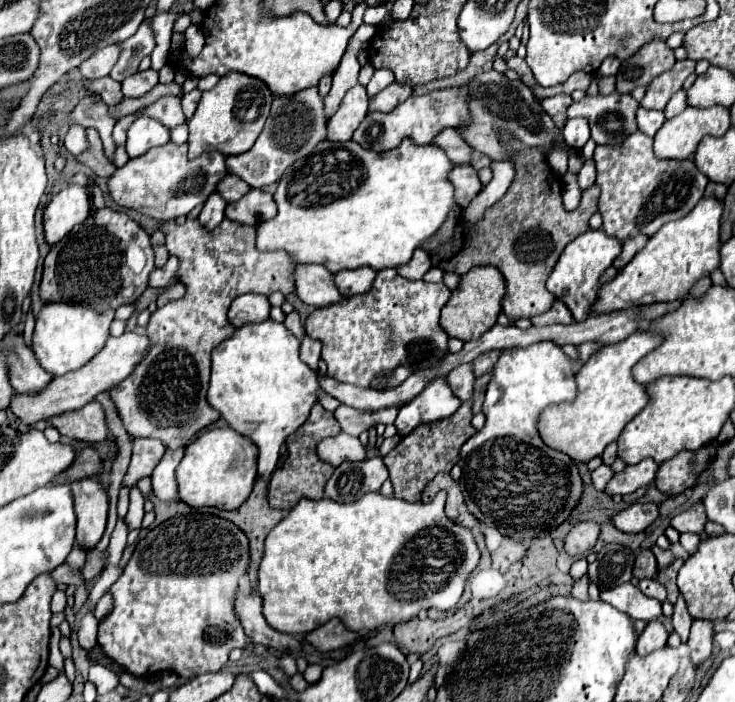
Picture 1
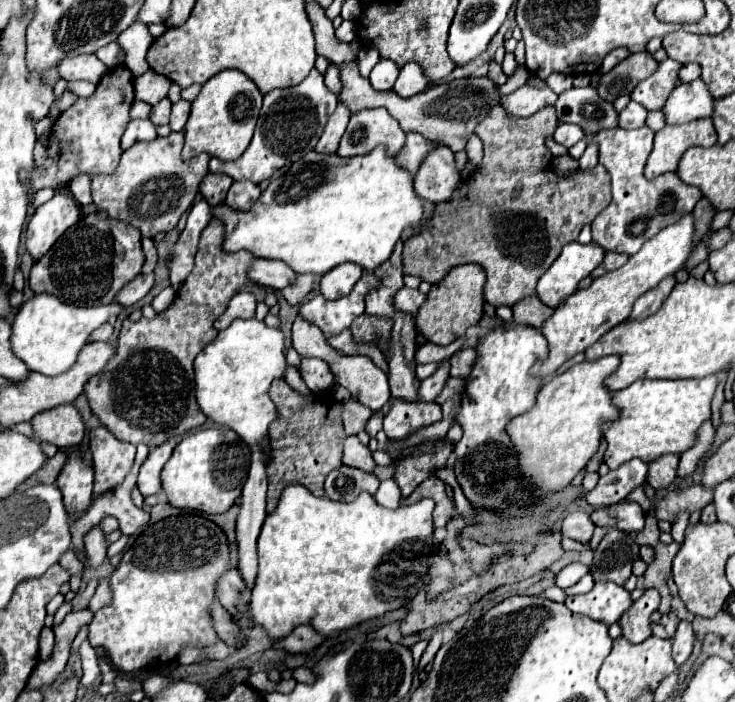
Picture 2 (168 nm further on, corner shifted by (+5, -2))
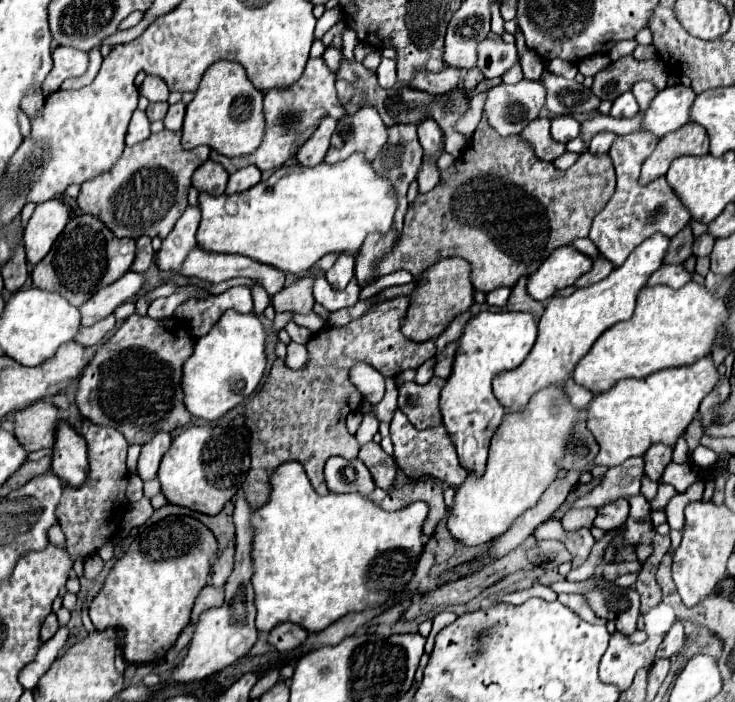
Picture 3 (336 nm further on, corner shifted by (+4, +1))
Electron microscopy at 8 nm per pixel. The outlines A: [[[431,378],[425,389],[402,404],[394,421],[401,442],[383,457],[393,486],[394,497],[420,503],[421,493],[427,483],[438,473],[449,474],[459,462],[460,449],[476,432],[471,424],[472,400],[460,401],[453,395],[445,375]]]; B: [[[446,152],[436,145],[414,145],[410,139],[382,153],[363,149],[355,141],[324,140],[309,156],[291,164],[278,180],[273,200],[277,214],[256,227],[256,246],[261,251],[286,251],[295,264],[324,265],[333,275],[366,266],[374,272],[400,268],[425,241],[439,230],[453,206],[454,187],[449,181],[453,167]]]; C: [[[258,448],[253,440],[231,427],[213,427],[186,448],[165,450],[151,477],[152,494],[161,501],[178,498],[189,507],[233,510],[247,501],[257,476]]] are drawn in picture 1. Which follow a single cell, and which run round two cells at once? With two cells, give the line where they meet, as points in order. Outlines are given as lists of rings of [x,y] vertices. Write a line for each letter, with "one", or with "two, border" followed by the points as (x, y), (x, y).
A: two, border (462, 402), (450, 416), (418, 424), (401, 438)
B: one
C: two, border (184, 448), (183, 455), (174, 473), (178, 497)

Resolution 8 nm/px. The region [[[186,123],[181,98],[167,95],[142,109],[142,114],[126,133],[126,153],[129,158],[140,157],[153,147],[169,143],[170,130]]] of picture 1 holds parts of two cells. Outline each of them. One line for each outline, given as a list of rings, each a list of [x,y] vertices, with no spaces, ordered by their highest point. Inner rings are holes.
[[[167,95],[160,97],[158,101],[142,109],[142,116],[149,116],[165,127],[172,130],[174,127],[186,123],[185,114],[181,106],[181,98],[178,96]]]
[[[139,115],[126,133],[126,153],[129,158],[140,157],[153,147],[169,143],[170,130],[163,123],[149,116]]]

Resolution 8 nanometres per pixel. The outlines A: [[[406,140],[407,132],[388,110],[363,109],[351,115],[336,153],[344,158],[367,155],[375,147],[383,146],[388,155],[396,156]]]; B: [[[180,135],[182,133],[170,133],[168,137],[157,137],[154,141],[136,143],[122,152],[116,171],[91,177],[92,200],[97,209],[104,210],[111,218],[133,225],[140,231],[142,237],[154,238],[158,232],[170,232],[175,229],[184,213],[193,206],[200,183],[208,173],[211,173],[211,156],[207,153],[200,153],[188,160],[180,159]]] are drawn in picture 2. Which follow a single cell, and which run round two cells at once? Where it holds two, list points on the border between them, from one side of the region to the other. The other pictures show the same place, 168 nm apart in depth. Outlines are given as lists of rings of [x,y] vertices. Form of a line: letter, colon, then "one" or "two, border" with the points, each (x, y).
A: one
B: one

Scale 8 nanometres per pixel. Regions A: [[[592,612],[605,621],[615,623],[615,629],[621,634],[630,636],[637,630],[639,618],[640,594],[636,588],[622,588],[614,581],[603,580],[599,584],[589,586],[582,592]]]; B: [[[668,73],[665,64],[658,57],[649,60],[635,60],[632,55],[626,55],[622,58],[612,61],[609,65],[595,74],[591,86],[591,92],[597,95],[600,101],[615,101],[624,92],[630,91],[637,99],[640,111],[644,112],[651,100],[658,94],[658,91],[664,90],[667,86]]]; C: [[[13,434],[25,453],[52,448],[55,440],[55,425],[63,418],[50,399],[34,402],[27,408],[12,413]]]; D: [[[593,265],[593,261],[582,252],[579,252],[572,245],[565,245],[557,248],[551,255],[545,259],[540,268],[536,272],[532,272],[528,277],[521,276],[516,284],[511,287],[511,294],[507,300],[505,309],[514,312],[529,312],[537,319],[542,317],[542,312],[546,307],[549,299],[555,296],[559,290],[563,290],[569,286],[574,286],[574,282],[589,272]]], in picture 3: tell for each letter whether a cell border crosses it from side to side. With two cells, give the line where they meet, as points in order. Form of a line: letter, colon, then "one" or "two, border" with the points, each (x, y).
A: one
B: two, border (658, 90), (646, 79), (639, 79), (630, 88), (630, 91)
C: one
D: two, border (528, 277), (525, 284), (526, 291), (531, 297), (544, 304)

